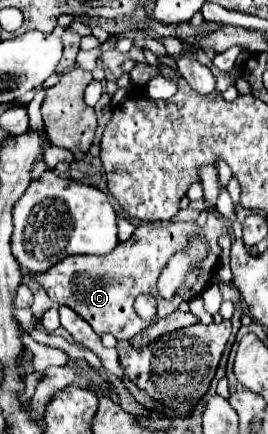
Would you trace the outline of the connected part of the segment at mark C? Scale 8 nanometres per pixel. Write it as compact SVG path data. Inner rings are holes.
M209 213L205 227L199 227L197 223L187 223L187 221L169 221L165 225L139 225L133 231L131 239L119 243L111 253L101 257L85 257L85 255L65 257L57 265L53 265L53 269L41 275L35 275L35 279L45 287L51 301L59 305L67 305L73 311L77 311L81 317L85 317L85 321L89 321L89 325L93 327L97 335L111 333L119 341L125 341L149 325L135 313L133 303L143 293L159 297L155 283L163 265L171 257L171 253L175 253L183 243L187 243L191 235L201 235L209 241L209 247L211 247L209 257L199 265L201 273L199 273L199 267L195 271L197 293L203 293L211 283L213 271L221 255L221 247L217 239L227 231L229 227L225 219L217 217L215 213Z

